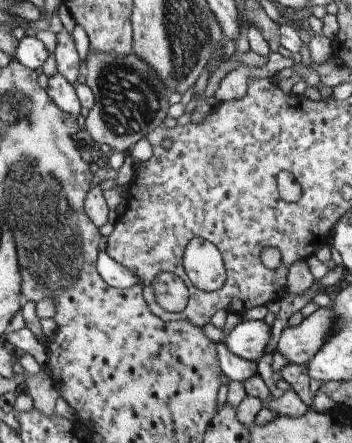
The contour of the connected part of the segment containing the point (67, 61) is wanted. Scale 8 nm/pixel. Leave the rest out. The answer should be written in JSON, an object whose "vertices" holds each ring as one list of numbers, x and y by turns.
{"vertices":[[64,29,56,33,57,46,55,49,55,59,57,71,65,76,65,79,73,87,79,84,78,77,82,71,80,67,81,59,75,48,73,36,69,35]]}

